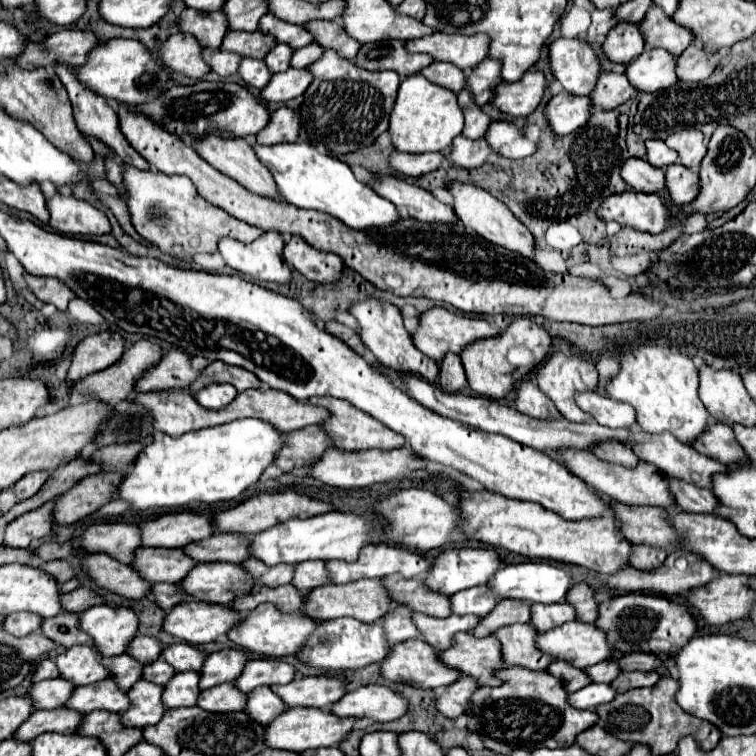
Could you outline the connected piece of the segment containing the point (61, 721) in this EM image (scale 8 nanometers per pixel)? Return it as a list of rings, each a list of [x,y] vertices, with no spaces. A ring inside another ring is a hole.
[[[66,707],[52,709],[52,711],[34,711],[32,717],[28,717],[28,721],[24,721],[24,725],[20,725],[14,739],[30,743],[34,737],[38,737],[40,733],[46,733],[46,731],[74,733],[76,727],[80,725],[80,719],[82,719],[80,713],[70,711]]]

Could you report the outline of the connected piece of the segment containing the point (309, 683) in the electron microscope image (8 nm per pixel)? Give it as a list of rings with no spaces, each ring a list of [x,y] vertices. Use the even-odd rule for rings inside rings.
[[[302,677],[286,685],[272,685],[272,691],[286,703],[286,707],[316,707],[330,709],[346,693],[346,683],[338,677]]]

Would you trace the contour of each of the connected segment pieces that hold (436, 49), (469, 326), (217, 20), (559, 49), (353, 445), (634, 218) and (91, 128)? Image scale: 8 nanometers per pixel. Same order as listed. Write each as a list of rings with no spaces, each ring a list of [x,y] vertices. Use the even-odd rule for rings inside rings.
[[[432,33],[428,37],[406,41],[410,53],[426,53],[434,61],[446,61],[462,71],[474,69],[488,55],[490,39],[484,33],[476,35],[448,35]]]
[[[434,307],[430,311],[426,311],[422,317],[420,317],[420,327],[418,331],[412,335],[414,339],[414,345],[426,355],[426,357],[432,357],[436,363],[440,363],[444,359],[444,355],[448,351],[452,353],[462,353],[462,349],[478,339],[488,339],[488,337],[494,337],[498,335],[498,329],[494,329],[488,321],[484,319],[468,319],[468,317],[462,317],[462,315],[456,315],[452,311],[446,311],[442,307]]]
[[[184,9],[178,17],[178,29],[196,37],[202,47],[216,49],[220,47],[224,35],[228,33],[228,23],[222,11],[214,13],[200,13],[194,9]]]
[[[556,39],[550,43],[548,65],[552,75],[572,95],[590,95],[600,75],[592,47],[582,39]]]
[[[312,397],[310,403],[312,405],[326,407],[328,411],[332,411],[332,417],[324,423],[324,427],[326,427],[328,435],[334,439],[336,449],[344,449],[344,451],[368,451],[368,449],[390,451],[390,449],[396,449],[396,447],[404,447],[406,445],[404,437],[400,437],[398,433],[390,431],[380,421],[374,421],[372,417],[368,417],[364,411],[356,409],[350,401],[334,399],[334,397]]]
[[[624,191],[602,199],[598,217],[606,223],[616,221],[622,227],[632,227],[648,233],[662,233],[666,225],[678,223],[660,195],[634,191]]]
[[[60,63],[60,65],[54,65],[54,69],[56,69],[56,75],[60,77],[60,81],[64,83],[66,91],[68,91],[68,97],[70,97],[70,103],[72,103],[72,109],[74,109],[74,117],[76,117],[76,125],[80,125],[80,131],[86,133],[86,135],[94,135],[96,139],[104,141],[126,165],[132,165],[132,167],[142,169],[142,171],[150,169],[148,161],[146,161],[146,159],[128,143],[128,139],[122,135],[120,123],[118,123],[118,115],[116,115],[116,111],[110,107],[110,103],[108,103],[104,97],[98,97],[98,95],[94,95],[92,91],[88,91],[88,89],[74,77],[74,73],[72,73],[70,67],[66,67],[66,65]]]

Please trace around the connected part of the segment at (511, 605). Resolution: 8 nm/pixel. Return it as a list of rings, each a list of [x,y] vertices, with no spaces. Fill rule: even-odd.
[[[500,599],[496,603],[496,609],[480,619],[480,625],[476,629],[470,629],[474,637],[488,637],[490,631],[496,631],[506,625],[514,623],[528,623],[530,621],[530,603],[528,601],[516,601],[516,599]]]

